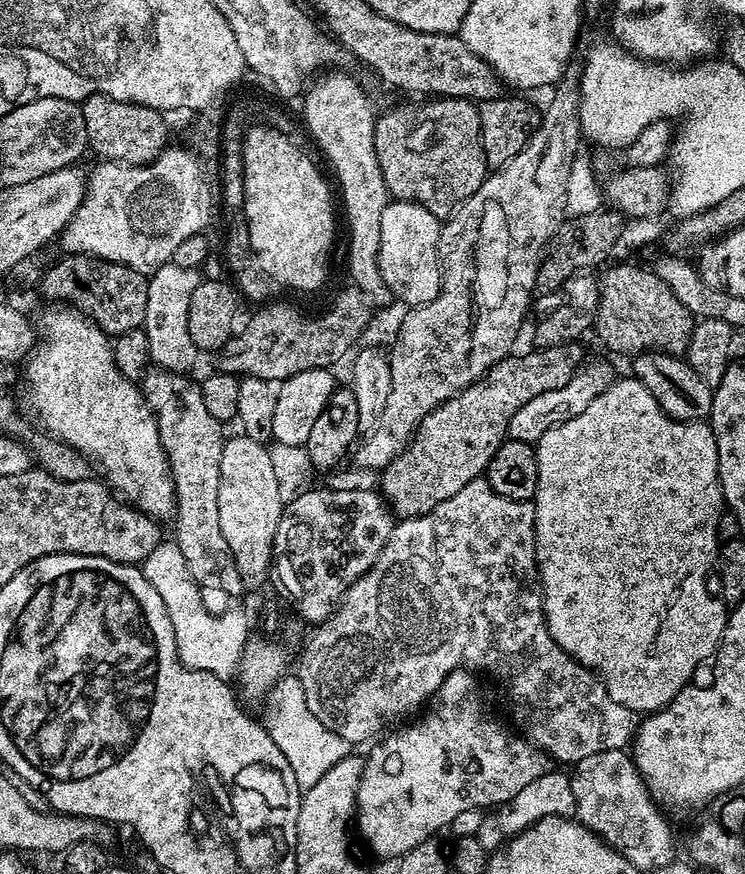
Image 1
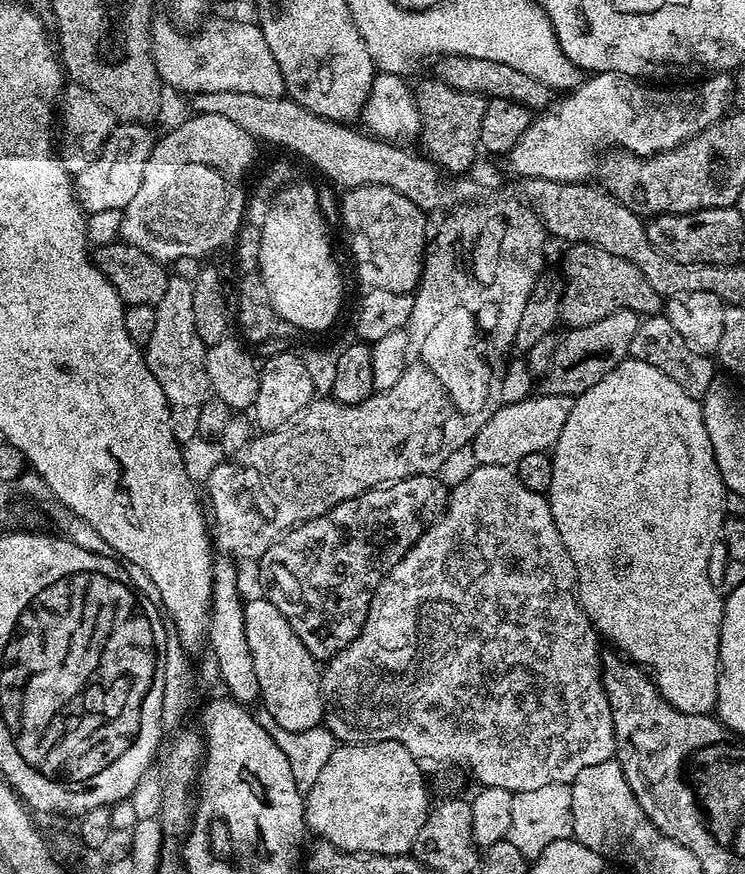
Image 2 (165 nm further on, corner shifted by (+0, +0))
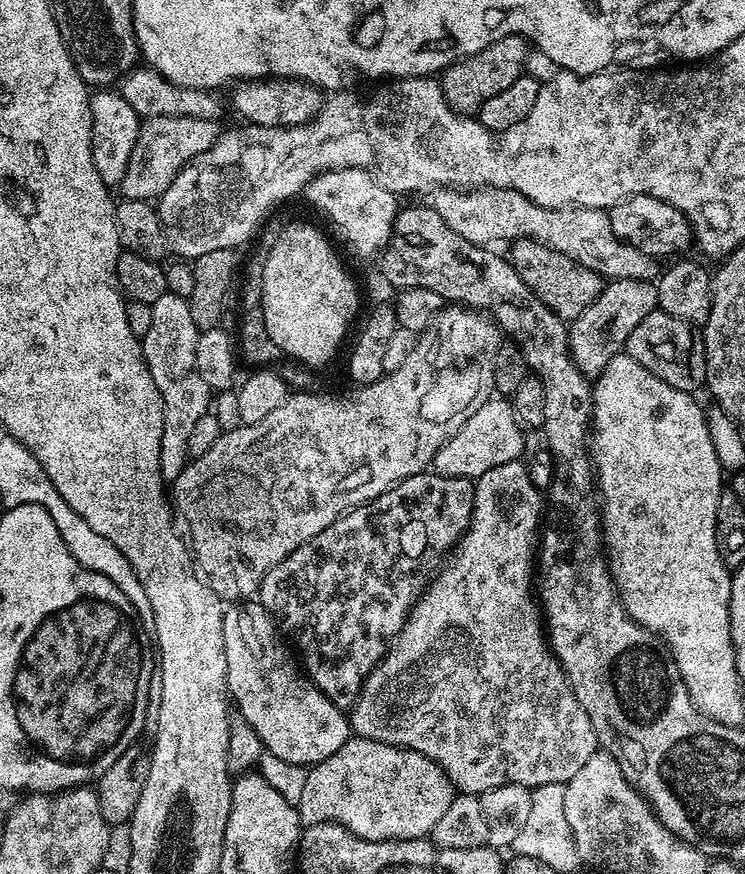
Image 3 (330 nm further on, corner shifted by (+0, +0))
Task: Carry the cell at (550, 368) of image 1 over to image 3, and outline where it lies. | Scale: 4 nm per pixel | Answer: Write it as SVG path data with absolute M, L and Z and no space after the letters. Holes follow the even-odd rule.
M614 280L607 283L598 299L584 309L578 319L571 321L568 334L568 352L574 366L583 376L601 376L614 357L621 355L638 322L657 311L656 284L650 280Z

